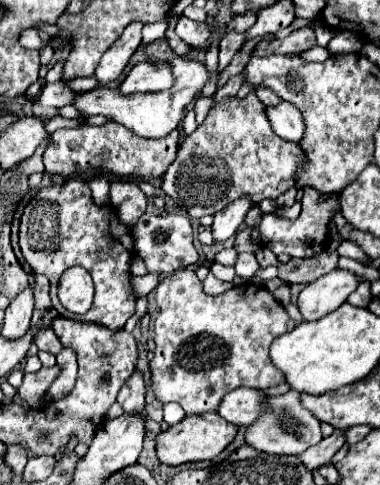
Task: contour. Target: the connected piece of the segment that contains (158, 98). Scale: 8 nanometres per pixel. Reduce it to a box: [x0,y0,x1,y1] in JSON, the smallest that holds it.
[74,58,208,138]

